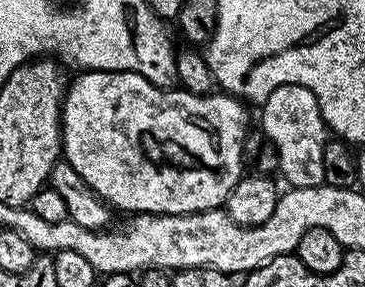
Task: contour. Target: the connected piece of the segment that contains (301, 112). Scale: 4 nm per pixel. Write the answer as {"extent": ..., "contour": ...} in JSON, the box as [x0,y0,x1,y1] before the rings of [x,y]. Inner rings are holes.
{"extent":[259,84,327,188],"contour":[[[283,84],[279,88],[275,88],[275,92],[271,92],[271,96],[267,96],[265,102],[260,103],[259,110],[261,110],[261,126],[259,126],[259,130],[260,133],[269,137],[271,144],[275,144],[275,152],[279,156],[277,169],[280,177],[285,177],[289,181],[288,185],[293,188],[298,186],[311,188],[312,186],[325,185],[323,148],[327,141],[327,127],[321,118],[319,104],[315,100],[313,93],[299,84]]]}

